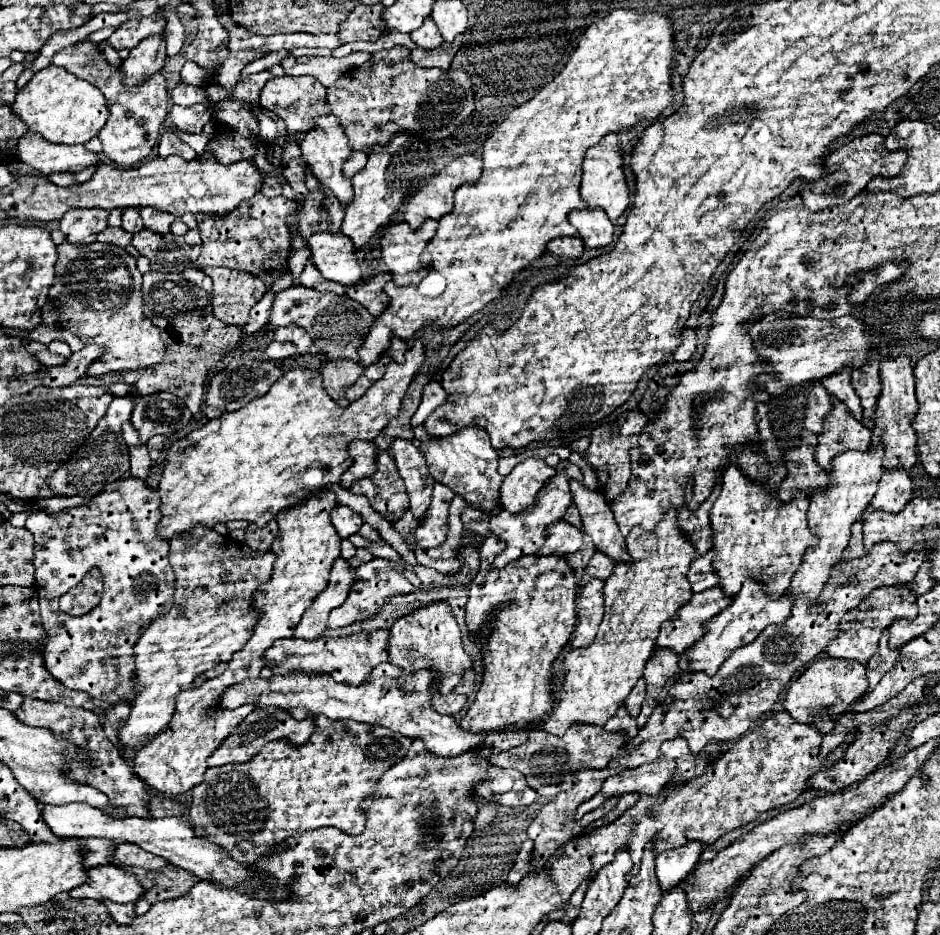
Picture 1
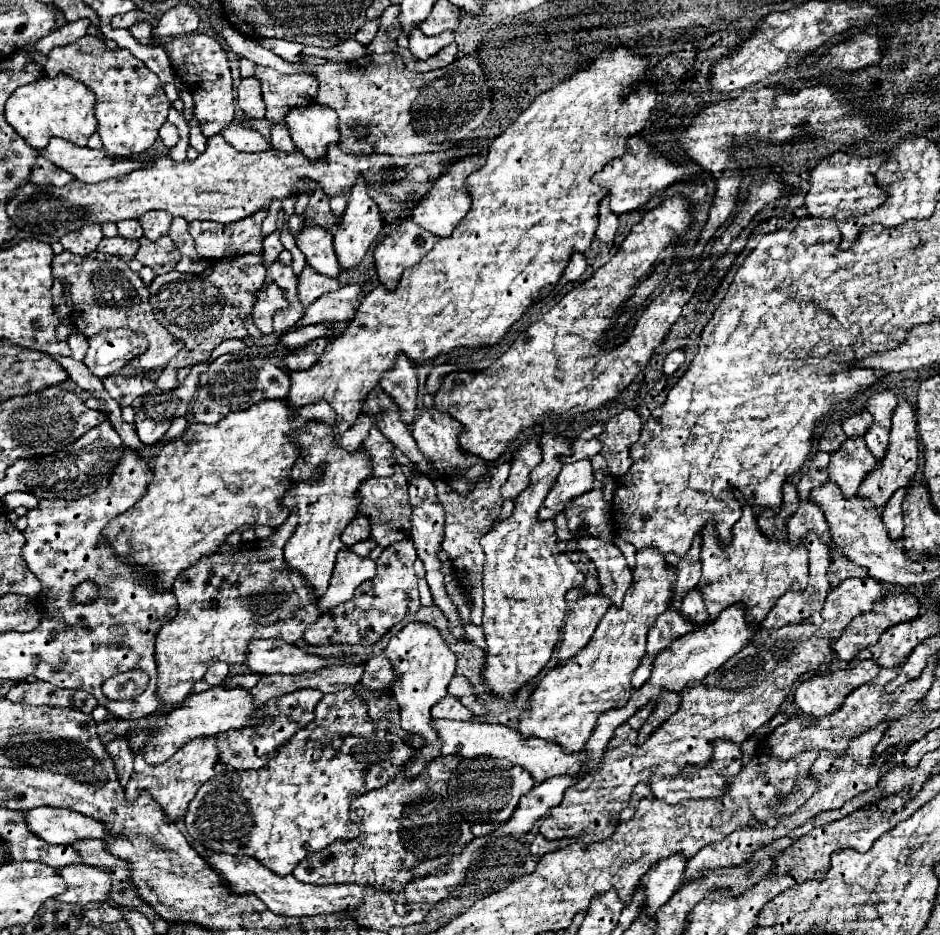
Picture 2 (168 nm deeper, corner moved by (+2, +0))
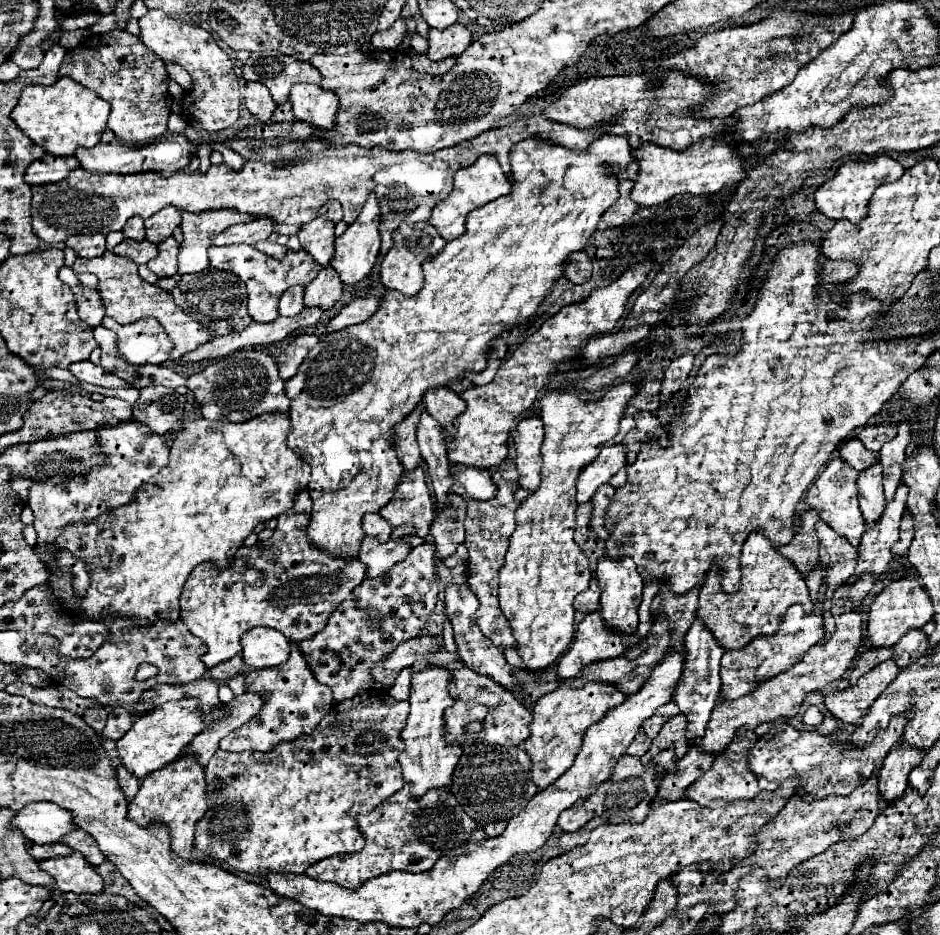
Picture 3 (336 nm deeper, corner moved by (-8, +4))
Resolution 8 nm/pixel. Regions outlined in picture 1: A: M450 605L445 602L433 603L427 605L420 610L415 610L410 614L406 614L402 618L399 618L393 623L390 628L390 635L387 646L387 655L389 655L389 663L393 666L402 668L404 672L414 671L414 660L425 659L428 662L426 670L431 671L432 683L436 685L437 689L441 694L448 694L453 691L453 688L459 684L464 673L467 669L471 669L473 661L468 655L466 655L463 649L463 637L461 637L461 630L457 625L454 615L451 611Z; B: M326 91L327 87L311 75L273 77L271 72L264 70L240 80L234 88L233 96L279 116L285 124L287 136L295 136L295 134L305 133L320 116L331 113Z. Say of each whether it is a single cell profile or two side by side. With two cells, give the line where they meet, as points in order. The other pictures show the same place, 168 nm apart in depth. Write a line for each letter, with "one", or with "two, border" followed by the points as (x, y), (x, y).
A: one
B: two, border (274, 77), (262, 86), (258, 104)

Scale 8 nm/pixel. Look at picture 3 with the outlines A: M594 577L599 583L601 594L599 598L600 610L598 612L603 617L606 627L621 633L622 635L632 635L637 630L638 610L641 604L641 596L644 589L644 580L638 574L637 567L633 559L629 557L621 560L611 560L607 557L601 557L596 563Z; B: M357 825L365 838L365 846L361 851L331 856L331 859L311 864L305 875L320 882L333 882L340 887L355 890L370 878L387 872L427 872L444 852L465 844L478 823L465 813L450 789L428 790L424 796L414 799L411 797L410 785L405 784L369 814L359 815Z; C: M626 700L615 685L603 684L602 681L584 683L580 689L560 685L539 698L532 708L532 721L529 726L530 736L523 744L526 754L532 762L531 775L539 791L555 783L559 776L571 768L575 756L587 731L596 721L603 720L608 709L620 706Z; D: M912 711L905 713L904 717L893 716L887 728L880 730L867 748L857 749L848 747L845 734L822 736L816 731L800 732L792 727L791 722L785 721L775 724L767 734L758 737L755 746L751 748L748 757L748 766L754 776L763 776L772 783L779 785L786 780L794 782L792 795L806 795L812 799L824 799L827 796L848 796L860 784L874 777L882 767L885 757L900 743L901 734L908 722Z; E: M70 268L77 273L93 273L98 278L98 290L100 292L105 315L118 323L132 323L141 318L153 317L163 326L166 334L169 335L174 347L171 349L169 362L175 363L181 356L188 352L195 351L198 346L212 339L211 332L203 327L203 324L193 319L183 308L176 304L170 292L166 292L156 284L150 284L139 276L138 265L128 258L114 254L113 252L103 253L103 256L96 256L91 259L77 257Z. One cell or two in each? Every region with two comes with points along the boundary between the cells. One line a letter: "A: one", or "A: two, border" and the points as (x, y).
A: one
B: one
C: one
D: one
E: one

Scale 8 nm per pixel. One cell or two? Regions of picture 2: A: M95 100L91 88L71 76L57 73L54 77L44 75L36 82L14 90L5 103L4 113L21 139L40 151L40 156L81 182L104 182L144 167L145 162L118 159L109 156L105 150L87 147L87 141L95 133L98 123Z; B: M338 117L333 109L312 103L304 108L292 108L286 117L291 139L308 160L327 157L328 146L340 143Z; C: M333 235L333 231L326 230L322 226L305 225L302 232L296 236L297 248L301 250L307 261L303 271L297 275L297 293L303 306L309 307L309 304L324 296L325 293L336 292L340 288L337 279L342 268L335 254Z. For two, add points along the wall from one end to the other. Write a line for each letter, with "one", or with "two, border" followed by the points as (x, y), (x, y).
A: two, border (86, 147), (54, 136), (39, 150)
B: one
C: two, border (307, 264), (315, 271), (336, 279)

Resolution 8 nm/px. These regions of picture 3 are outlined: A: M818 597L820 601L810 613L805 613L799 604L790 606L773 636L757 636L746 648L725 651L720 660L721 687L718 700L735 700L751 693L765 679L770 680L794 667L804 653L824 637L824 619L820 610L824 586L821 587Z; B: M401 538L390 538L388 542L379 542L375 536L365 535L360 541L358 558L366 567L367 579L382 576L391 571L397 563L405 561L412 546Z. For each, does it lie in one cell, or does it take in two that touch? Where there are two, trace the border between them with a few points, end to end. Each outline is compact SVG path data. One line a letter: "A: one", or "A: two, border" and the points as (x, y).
A: one
B: one

